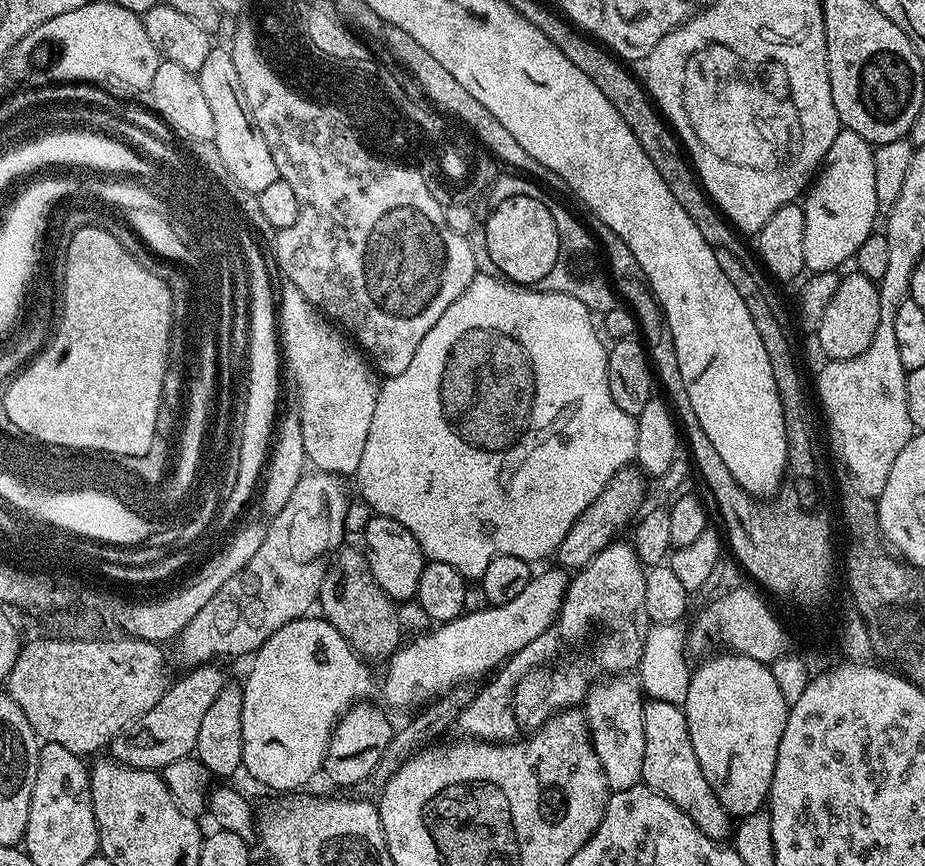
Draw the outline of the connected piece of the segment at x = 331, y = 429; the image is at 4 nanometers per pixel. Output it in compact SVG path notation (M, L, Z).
M285 283L283 287L284 289L280 288L278 292L282 356L286 361L287 371L288 368L292 371L296 388L300 391L298 411L308 464L321 472L329 472L341 478L351 477L358 470L358 462L362 462L362 450L366 450L366 434L370 434L370 422L374 422L374 402L378 402L381 377L366 359L365 353L320 309L315 308L306 298L306 294L298 290L298 286Z

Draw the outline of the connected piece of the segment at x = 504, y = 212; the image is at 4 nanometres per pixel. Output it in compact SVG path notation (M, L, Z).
M527 196L503 197L499 203L501 204L489 214L488 221L485 224L483 221L482 224L482 232L484 228L484 248L488 251L488 260L497 268L495 271L503 279L513 284L521 286L539 285L540 280L546 278L546 274L550 274L554 262L560 259L558 226L554 226L554 218L550 218L550 210L540 208L542 204L536 204L536 200L529 200Z

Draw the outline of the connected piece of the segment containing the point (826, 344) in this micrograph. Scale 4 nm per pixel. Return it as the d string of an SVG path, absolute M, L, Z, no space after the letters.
M855 270L849 272L849 276L841 275L838 290L834 290L834 298L830 298L820 325L814 329L814 336L828 360L858 358L858 354L865 352L870 342L874 342L874 330L878 330L880 290L877 281Z

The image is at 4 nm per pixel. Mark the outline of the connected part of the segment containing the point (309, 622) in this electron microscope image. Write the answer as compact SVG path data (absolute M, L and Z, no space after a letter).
M316 614L282 626L273 636L266 638L251 660L252 669L242 680L242 768L258 783L280 792L276 794L292 794L303 789L300 787L323 769L337 719L353 704L367 697L364 695L368 692L369 665L353 650L350 642L334 630L332 623Z

